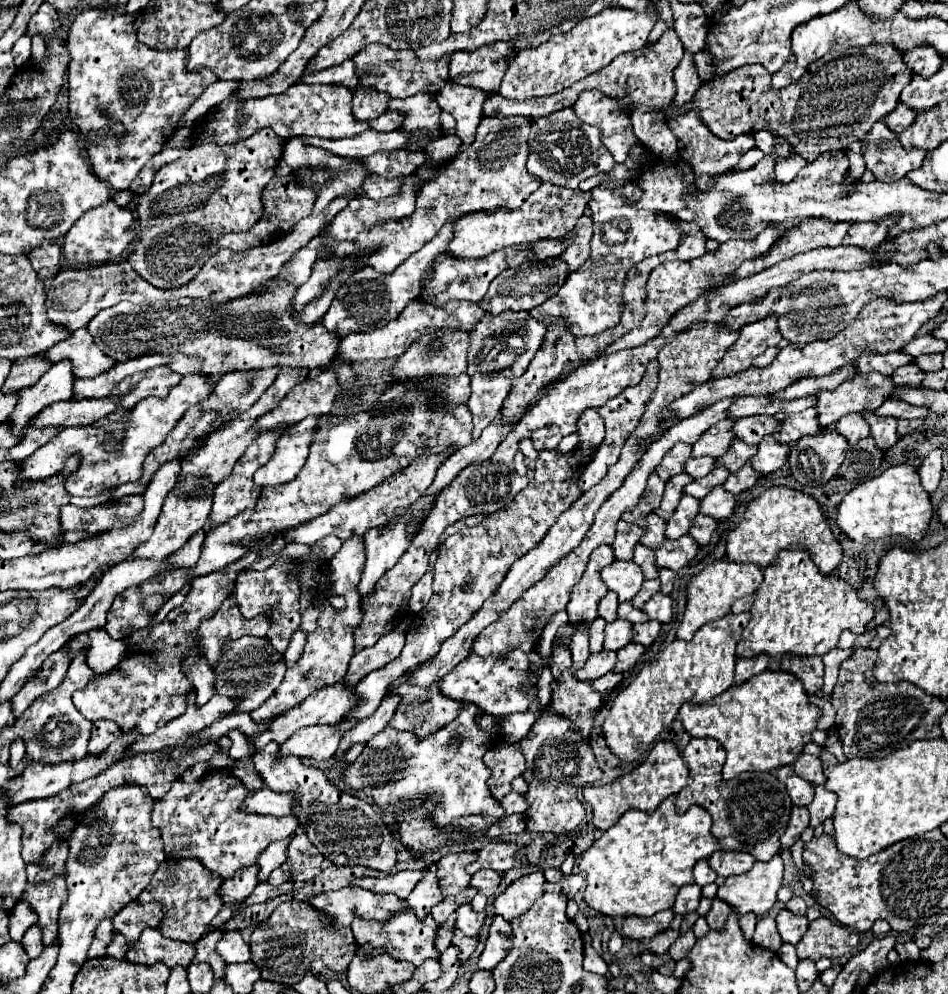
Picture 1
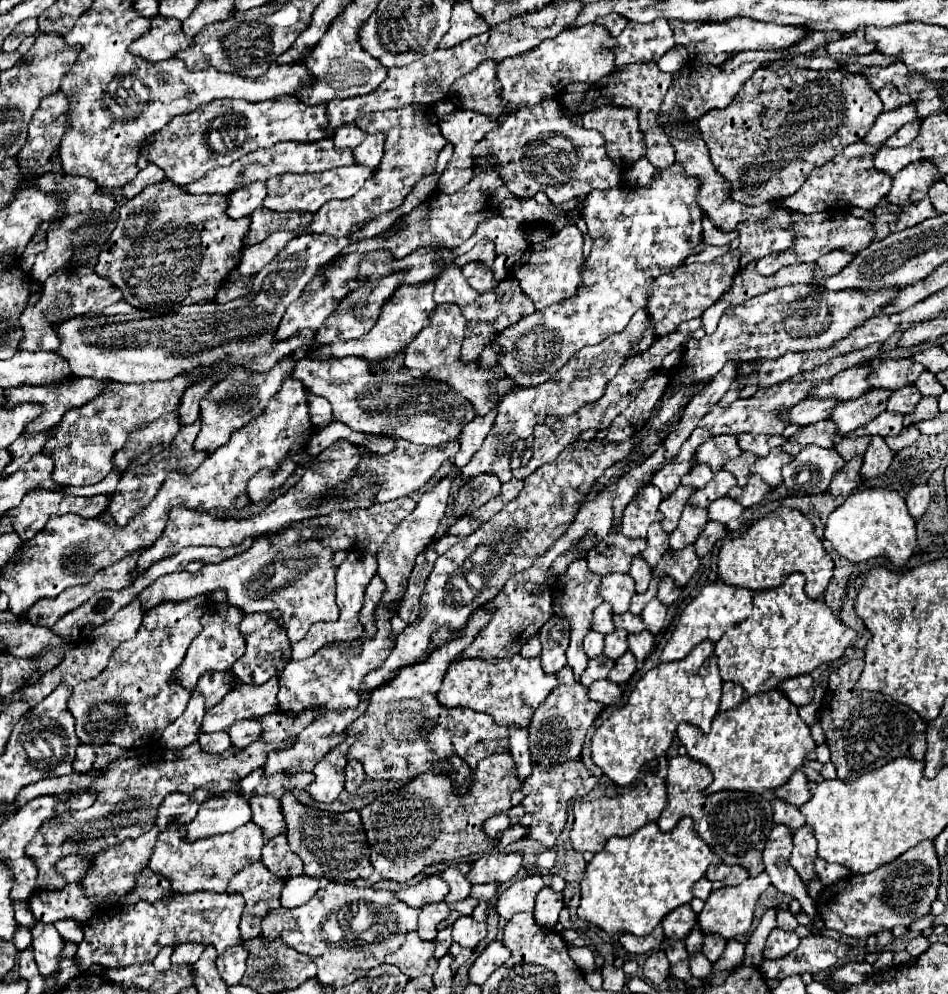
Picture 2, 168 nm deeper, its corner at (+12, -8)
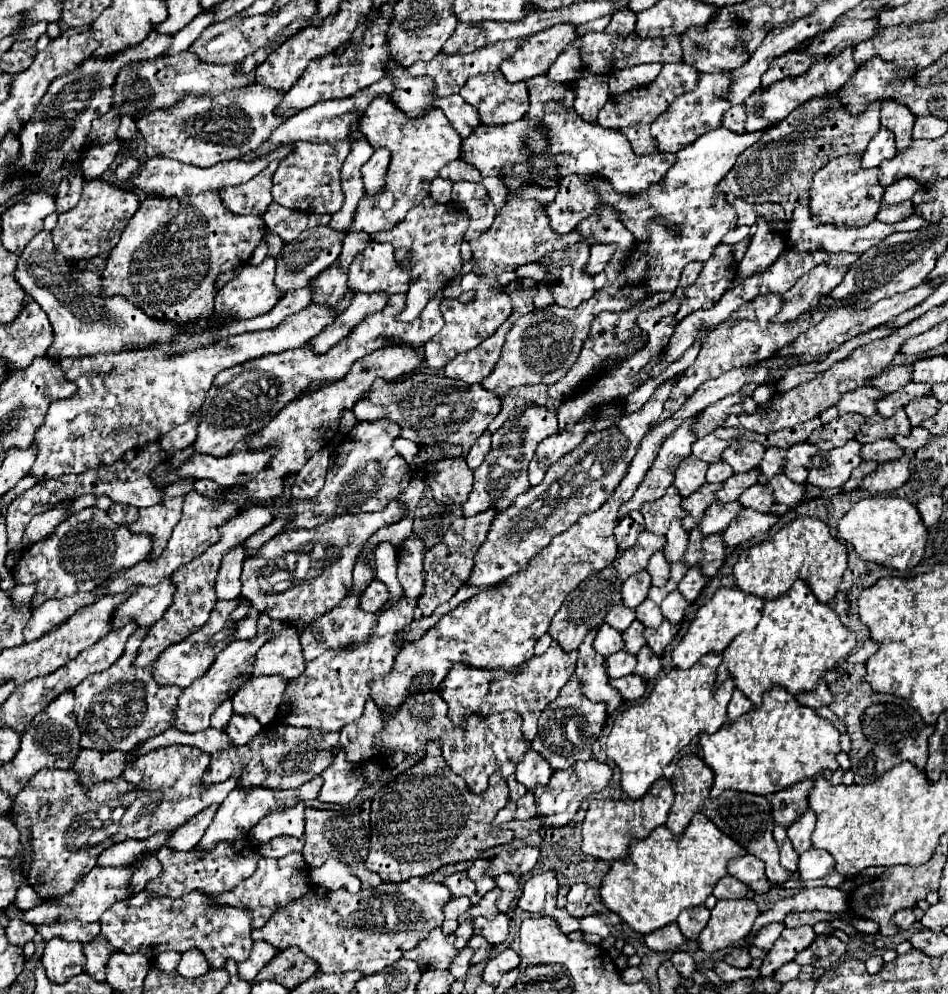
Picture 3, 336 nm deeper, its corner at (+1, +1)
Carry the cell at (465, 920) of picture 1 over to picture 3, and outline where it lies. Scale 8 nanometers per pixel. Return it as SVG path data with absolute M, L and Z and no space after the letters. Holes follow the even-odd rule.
M502 913L492 921L478 917L474 919L474 933L482 935L490 945L500 945L508 937L508 917Z

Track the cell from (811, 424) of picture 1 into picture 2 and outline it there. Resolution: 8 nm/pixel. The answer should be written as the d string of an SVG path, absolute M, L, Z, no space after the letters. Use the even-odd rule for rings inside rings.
M821 420L817 424L801 426L791 438L787 438L787 442L781 446L781 450L787 452L789 456L795 456L807 444L817 444L821 448L833 448L835 438L837 438L835 424L831 424L829 420Z

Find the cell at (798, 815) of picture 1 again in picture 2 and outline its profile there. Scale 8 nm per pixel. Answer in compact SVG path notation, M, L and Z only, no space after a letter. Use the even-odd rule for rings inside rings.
M775 824L771 830L771 836L767 840L767 846L763 850L763 864L765 872L771 876L771 882L777 890L791 894L801 902L801 908L813 918L815 916L815 900L807 894L807 888L797 876L797 870L789 864L789 852L793 848L793 834L791 828L785 828L785 824Z

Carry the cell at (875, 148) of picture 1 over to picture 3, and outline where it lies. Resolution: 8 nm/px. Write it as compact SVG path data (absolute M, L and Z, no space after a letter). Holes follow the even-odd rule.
M858 155L832 159L814 175L810 189L810 211L818 223L836 223L836 227L864 227L876 219L884 187L878 185L878 169L862 169Z

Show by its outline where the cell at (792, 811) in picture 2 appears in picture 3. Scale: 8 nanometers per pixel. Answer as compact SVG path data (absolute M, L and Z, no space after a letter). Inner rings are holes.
M808 809L796 823L792 823L788 827L788 837L790 837L790 841L794 845L794 851L798 855L810 849L810 835L814 831L814 823L816 823L816 815Z

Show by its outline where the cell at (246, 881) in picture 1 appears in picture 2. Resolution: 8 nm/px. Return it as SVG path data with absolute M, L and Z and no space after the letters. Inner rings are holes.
M195 892L195 894L179 894L171 900L161 900L161 902L137 902L133 906L117 906L111 908L109 912L103 912L101 916L95 916L85 924L85 938L79 944L77 950L77 966L81 970L87 970L93 964L99 964L103 968L123 968L135 962L151 962L159 946L177 946L183 942L201 942L201 944L213 944L217 952L221 954L227 946L235 946L241 942L239 934L239 922L241 922L241 912L243 912L243 900L241 896L229 896L227 892L217 894L217 892Z

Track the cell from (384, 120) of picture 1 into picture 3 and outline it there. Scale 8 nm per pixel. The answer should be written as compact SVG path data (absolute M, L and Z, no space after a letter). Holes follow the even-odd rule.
M376 149L374 155L362 167L362 179L368 195L376 195L386 183L386 171L390 163L388 149Z

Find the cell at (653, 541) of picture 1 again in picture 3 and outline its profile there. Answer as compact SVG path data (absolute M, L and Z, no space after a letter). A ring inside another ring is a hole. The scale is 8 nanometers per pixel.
M672 519L670 531L666 533L666 547L664 547L664 555L668 563L676 563L680 561L680 557L686 553L688 547L688 531L682 527L680 519Z

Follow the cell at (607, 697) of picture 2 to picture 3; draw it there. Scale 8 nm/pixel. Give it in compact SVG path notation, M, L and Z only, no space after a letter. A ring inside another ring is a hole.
M628 675L620 679L610 679L610 685L628 701L636 701L644 695L646 691L646 681L640 679L638 675Z

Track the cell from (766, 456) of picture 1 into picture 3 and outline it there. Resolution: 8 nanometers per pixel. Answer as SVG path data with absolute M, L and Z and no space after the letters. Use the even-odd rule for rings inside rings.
M798 443L788 449L786 453L786 465L784 465L784 475L792 479L794 483L806 483L808 471L812 467L812 455L818 455L820 449L810 443Z

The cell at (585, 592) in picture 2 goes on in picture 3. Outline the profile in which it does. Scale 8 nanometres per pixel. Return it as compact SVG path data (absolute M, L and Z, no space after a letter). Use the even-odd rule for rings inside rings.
M590 631L584 643L578 649L578 663L576 663L576 677L582 683L582 693L594 701L594 703L606 703L608 705L608 715L612 715L620 703L622 697L618 695L616 689L610 687L610 677L604 673L604 657L598 655L592 647L592 641L596 637L596 631Z

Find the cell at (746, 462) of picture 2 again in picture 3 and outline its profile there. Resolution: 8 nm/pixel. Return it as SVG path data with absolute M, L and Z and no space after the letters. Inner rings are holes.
M768 447L766 449L766 455L760 463L760 481L764 483L766 479L772 479L772 475L778 475L782 473L782 467L784 467L784 455L786 451L784 449L776 449L776 447Z

